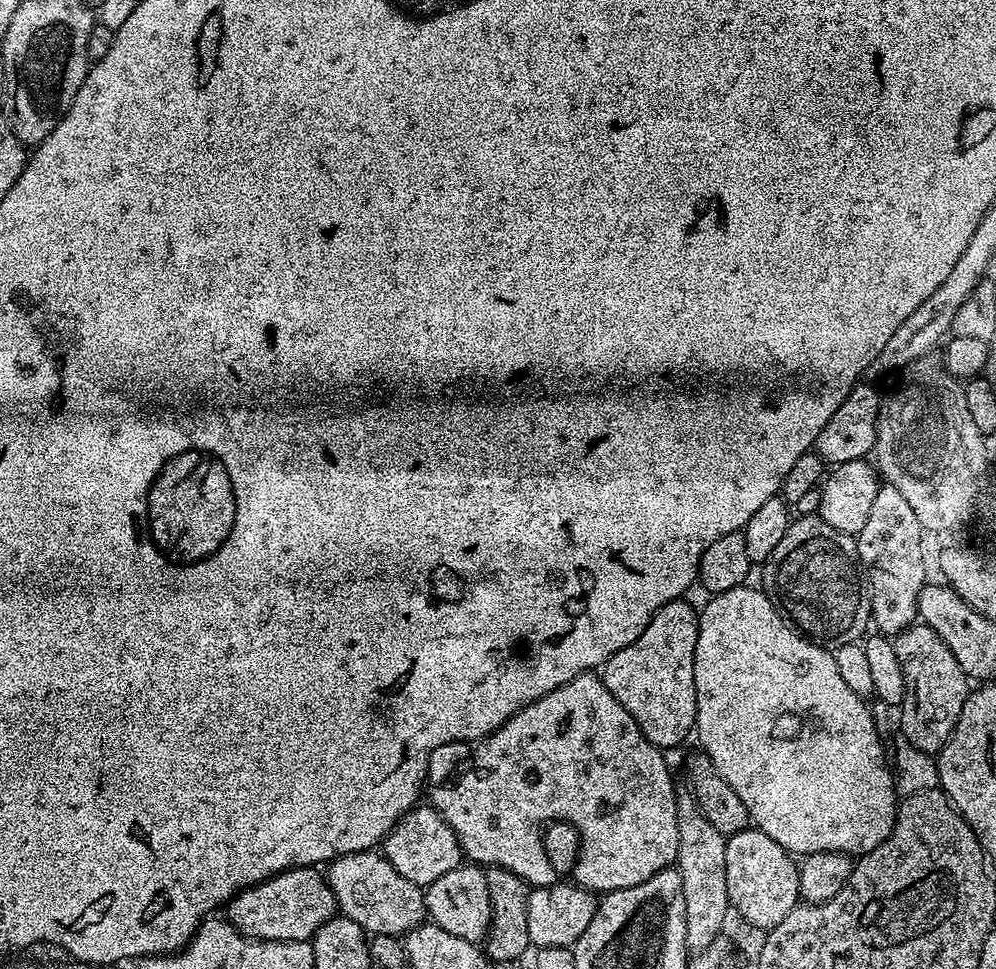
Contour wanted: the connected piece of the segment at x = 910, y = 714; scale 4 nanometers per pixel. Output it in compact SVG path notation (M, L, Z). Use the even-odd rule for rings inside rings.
M913 622L898 633L894 638L894 654L898 654L906 678L906 694L898 705L899 735L905 736L910 746L918 746L918 750L939 753L956 729L962 706L968 700L970 677L958 666L958 658L950 654L950 646L922 622Z

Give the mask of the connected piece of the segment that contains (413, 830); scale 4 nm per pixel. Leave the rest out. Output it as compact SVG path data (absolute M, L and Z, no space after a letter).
M417 806L410 809L405 816L401 816L400 821L382 841L382 855L390 862L390 866L394 866L394 870L398 870L398 874L402 874L404 878L410 878L410 882L421 886L434 883L438 878L442 878L442 874L450 874L450 870L460 867L465 859L454 830L450 830L446 818L442 818L442 814L438 814L431 806L425 806L425 808Z

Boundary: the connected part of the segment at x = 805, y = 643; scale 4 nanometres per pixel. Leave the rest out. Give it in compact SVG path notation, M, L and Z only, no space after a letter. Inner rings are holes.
M741 586L725 592L717 592L703 609L699 609L700 629L698 642L694 650L694 682L696 683L696 726L695 735L700 735L699 747L710 758L710 762L734 786L734 794L742 798L746 806L748 819L755 827L762 829L778 846L787 852L809 856L811 852L843 852L853 858L859 858L865 852L874 850L890 834L896 821L898 793L894 773L886 759L886 748L880 745L880 732L876 729L876 720L867 708L865 697L859 696L846 686L838 674L837 663L829 649L811 641L801 634L776 607L768 593L759 587Z

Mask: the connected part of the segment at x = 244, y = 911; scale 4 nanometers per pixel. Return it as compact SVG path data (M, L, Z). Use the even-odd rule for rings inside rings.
M297 866L287 868L261 884L254 884L251 888L243 888L237 892L226 905L226 919L234 925L243 936L252 936L255 940L306 940L311 941L326 921L337 915L338 909L334 890L330 890L327 879L321 869L316 866Z

